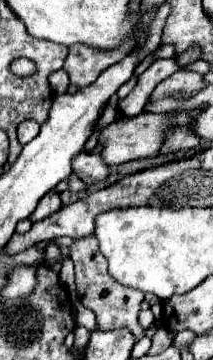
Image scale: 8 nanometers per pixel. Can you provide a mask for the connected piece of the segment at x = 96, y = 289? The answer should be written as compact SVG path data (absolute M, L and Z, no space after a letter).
M94 236L74 240L70 246L70 258L76 268L76 290L86 308L90 308L96 314L98 330L110 332L110 330L122 330L128 328L134 334L134 340L140 340L144 336L144 328L138 322L138 312L140 312L140 302L144 300L144 294L136 288L122 286L118 280L110 278L106 258L98 250L98 240Z

